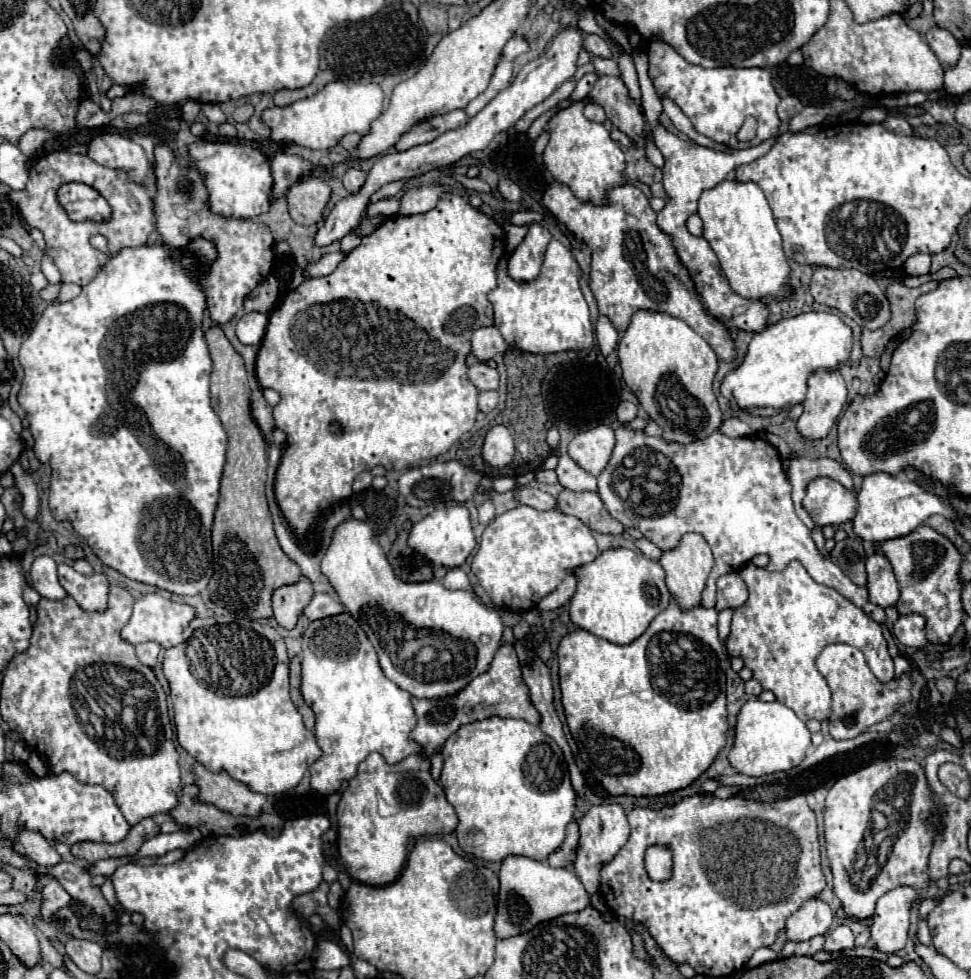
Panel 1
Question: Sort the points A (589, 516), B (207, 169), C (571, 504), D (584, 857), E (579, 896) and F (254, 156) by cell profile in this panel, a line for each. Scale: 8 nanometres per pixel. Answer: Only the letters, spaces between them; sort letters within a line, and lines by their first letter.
A C
B F
D
E

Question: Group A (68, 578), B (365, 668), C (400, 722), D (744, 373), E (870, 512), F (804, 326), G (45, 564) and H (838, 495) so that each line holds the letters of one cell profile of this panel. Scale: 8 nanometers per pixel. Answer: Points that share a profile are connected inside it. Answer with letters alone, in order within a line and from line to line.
A
B C
D F
E
G
H

